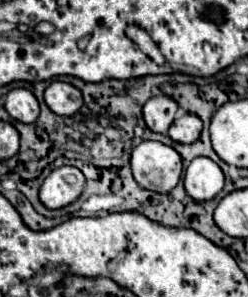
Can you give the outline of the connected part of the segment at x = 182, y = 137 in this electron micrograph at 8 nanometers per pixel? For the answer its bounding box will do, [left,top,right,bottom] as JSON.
[169,113,201,145]

